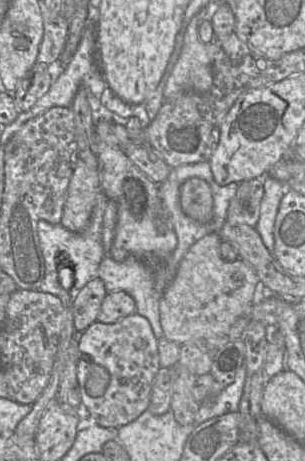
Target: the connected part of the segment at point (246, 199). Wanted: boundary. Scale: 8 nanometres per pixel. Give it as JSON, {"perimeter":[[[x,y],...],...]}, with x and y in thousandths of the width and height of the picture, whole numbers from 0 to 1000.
{"perimeter":[[[823,388],[784,399],[754,436],[741,482],[761,488],[836,492],[852,469],[852,447],[866,423],[859,388]]]}

